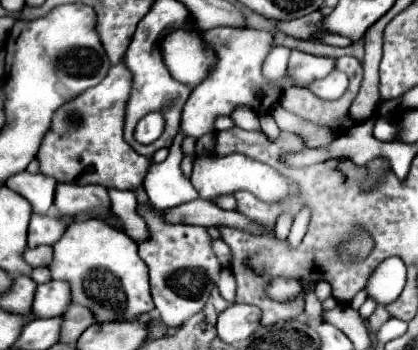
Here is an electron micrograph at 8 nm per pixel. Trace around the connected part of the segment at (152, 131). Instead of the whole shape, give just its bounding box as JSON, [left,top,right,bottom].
[134,112,165,144]

